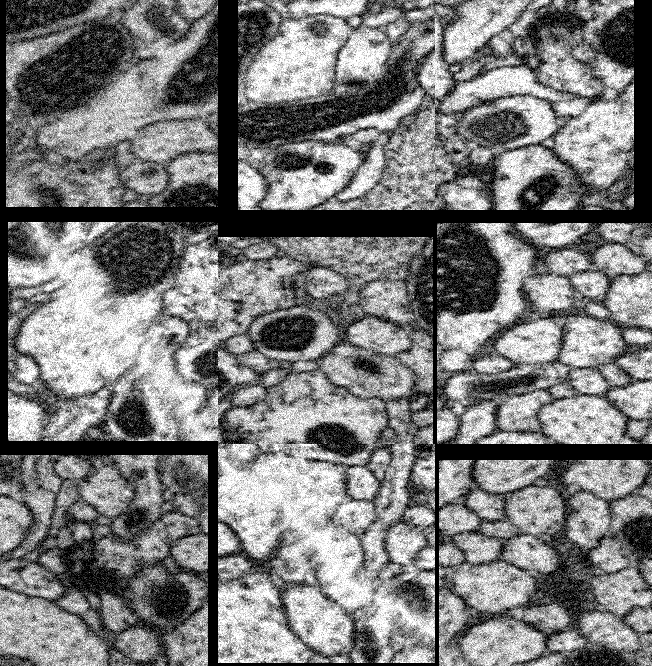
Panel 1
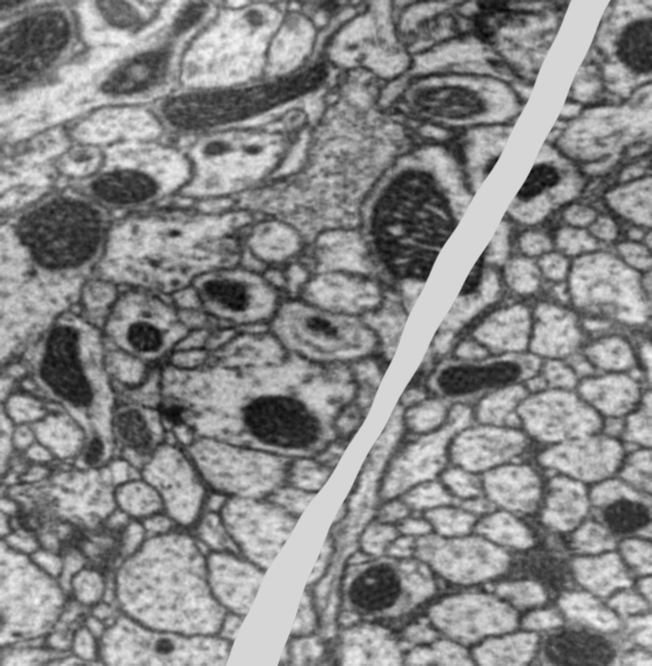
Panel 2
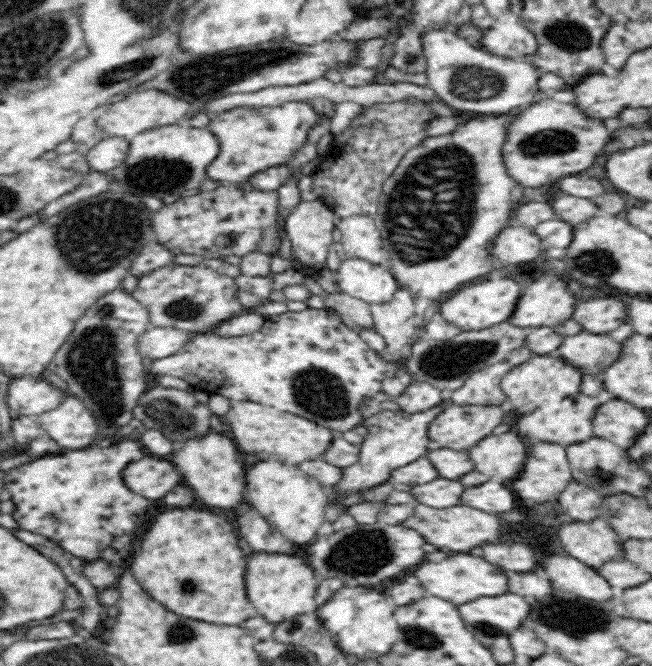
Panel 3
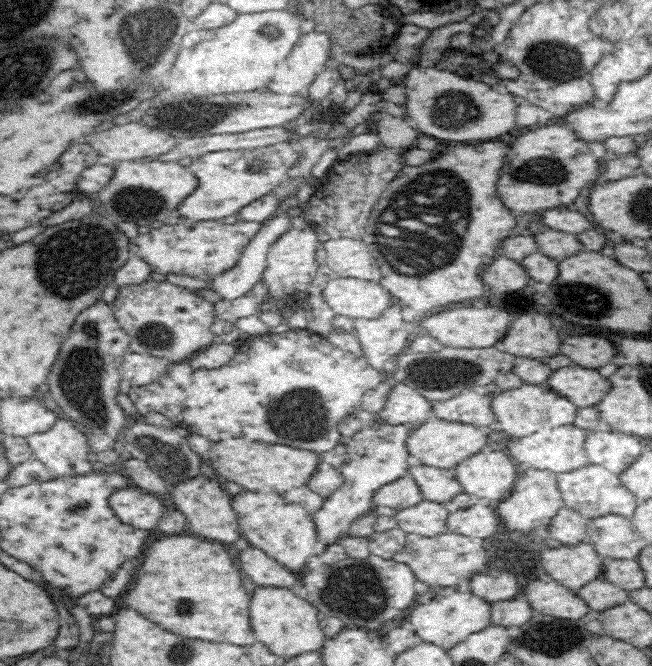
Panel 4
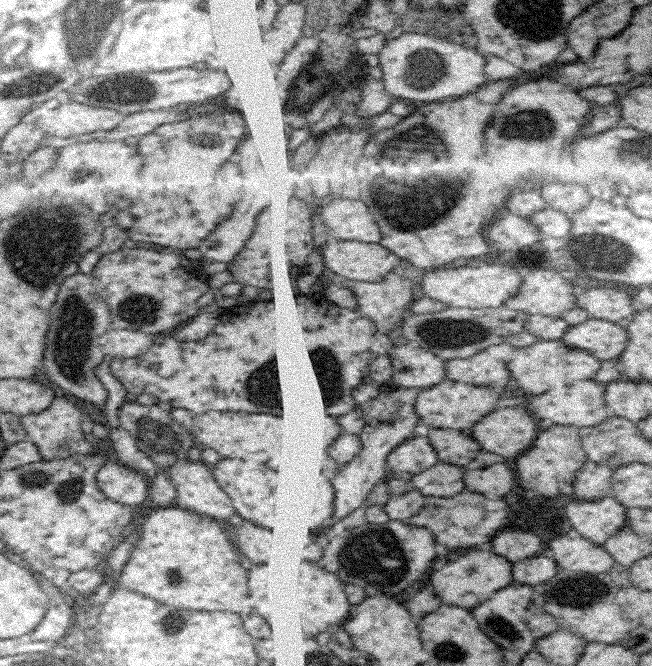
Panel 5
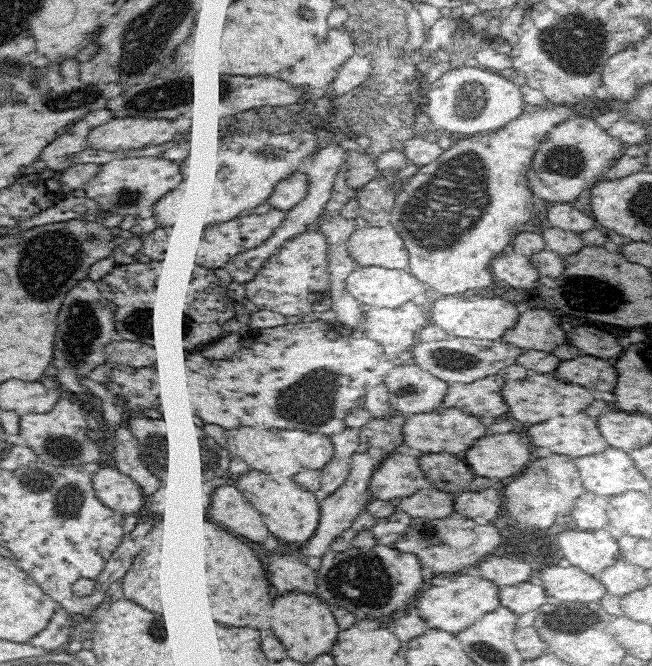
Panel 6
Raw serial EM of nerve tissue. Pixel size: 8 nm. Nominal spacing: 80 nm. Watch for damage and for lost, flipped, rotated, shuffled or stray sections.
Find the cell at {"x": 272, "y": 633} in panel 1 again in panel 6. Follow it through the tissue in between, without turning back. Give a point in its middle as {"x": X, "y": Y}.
{"x": 214, "y": 576}

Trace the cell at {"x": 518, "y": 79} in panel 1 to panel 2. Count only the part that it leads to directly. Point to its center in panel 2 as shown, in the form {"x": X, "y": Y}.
{"x": 471, "y": 55}

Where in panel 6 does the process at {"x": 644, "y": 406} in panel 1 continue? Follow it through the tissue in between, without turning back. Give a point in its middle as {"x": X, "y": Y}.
{"x": 597, "y": 375}

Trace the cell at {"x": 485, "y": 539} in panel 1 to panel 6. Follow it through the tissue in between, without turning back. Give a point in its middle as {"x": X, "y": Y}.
{"x": 428, "y": 504}

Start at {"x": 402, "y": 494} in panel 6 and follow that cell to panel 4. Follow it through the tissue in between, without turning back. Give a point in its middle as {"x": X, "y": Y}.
{"x": 404, "y": 493}

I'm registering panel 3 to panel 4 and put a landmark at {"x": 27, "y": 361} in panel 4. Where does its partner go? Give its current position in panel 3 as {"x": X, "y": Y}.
{"x": 39, "y": 342}

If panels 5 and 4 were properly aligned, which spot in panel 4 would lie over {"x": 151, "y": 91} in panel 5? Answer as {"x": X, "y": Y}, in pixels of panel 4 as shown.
{"x": 206, "y": 117}

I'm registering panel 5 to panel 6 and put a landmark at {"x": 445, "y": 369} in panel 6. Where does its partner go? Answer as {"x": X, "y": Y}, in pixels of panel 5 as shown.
{"x": 441, "y": 342}

